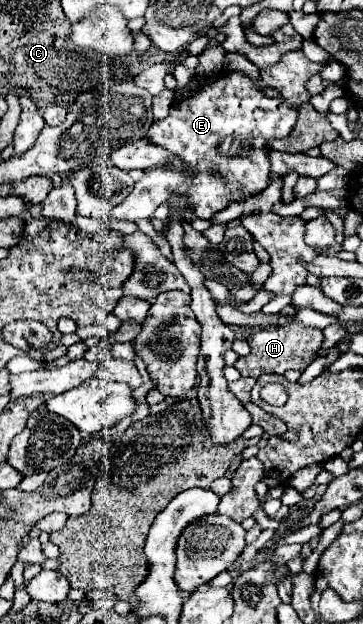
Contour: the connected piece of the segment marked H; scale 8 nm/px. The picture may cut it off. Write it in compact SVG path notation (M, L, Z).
M288 321L276 327L256 327L248 335L252 353L248 357L238 357L234 367L240 371L242 377L254 377L254 379L258 379L264 373L286 373L288 369L302 371L306 363L310 363L314 353L320 349L322 341L324 341L322 329L306 327L300 321Z

